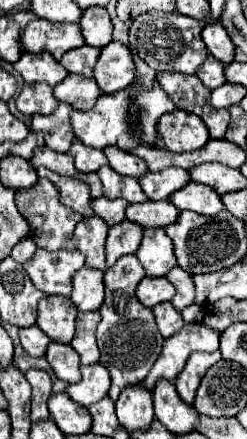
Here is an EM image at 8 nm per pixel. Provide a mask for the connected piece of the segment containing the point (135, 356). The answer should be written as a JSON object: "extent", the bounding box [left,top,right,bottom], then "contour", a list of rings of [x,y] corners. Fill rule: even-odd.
{"extent":[96,255,164,401],"contour":[[[136,255],[120,257],[106,273],[104,273],[104,287],[106,299],[100,307],[102,321],[96,329],[96,341],[100,347],[100,363],[110,371],[112,387],[110,399],[116,401],[124,387],[132,387],[144,381],[150,367],[158,359],[162,351],[164,337],[160,335],[152,309],[144,307],[136,297],[136,285],[146,277],[140,261]]]}

